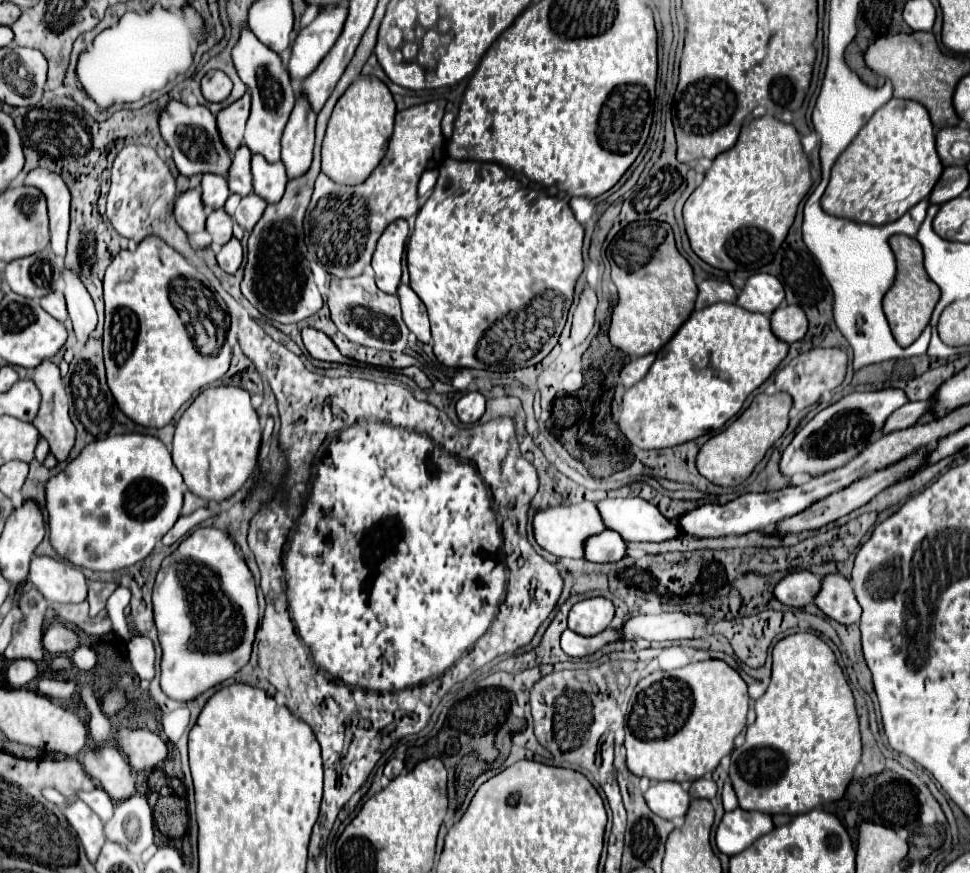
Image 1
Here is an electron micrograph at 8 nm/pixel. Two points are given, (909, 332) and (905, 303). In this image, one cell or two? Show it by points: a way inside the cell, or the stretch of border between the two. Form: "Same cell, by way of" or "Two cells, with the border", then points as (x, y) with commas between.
Same cell, by way of (905, 319)

